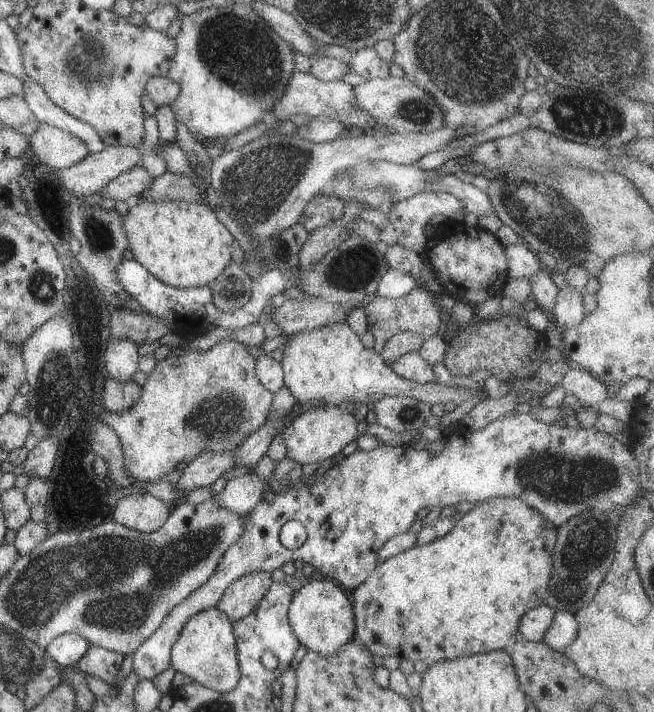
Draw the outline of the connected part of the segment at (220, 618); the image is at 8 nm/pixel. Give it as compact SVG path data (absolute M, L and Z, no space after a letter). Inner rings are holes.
M209 607L195 613L183 625L170 650L170 665L193 681L214 691L226 693L237 684L240 670L232 633L232 622L224 612Z

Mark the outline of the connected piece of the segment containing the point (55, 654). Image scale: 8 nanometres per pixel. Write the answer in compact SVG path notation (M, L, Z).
M67 632L51 640L45 648L45 653L59 666L69 667L85 654L89 646L90 644L84 638Z

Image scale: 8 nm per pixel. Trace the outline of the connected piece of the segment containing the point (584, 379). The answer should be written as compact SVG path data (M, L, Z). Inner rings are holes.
M566 366L566 373L560 380L560 385L566 394L573 394L576 399L595 408L600 402L607 399L607 389L604 383L593 378L583 370L573 370Z

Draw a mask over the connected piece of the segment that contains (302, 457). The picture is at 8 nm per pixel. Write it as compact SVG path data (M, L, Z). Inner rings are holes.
M333 405L311 406L305 412L296 415L289 422L289 426L281 430L286 446L285 456L300 465L318 463L324 466L335 460L335 455L339 454L345 445L356 440L358 424L353 415L343 408Z

